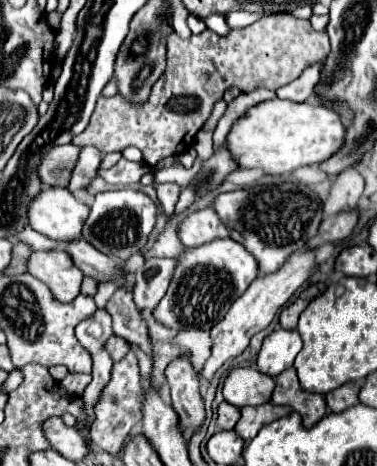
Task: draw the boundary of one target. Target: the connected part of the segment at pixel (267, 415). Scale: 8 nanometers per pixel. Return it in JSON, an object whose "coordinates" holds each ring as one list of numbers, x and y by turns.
{"coordinates":[[263,403,259,407,243,407,241,409,241,419,235,425,235,433,241,435,241,439,251,441,259,429,275,419,287,417,293,409,287,405,275,405,275,403]]}

